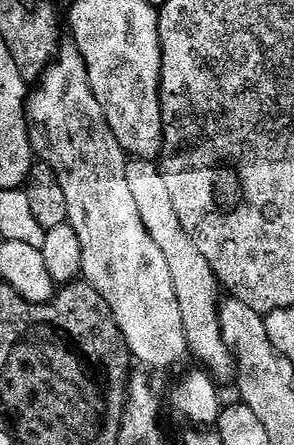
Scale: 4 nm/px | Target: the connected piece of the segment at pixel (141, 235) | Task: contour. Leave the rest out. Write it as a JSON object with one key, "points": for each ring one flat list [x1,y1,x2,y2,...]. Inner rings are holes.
{"points":[[61,46,60,54,52,60,29,94,26,110,33,152,56,170,62,193,66,193,66,201,71,208,67,222,76,231,82,245,80,270,83,278,88,278,89,285,112,310,112,319,120,330,117,331,119,338,124,340,129,356,133,355,142,366,153,367,156,371,174,366,183,355,189,354,189,349,182,325,182,309,178,309,174,281,170,277,170,265,166,265,162,249,148,232,148,224,142,221,138,205,134,205,134,193,130,193,130,181,126,181,129,160,110,129,98,97,94,97,90,89,86,61,76,46]]}

